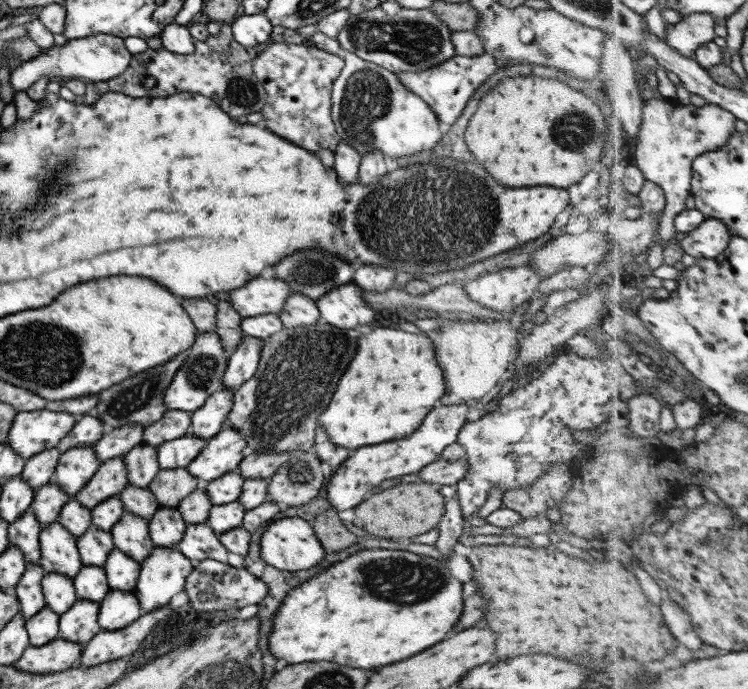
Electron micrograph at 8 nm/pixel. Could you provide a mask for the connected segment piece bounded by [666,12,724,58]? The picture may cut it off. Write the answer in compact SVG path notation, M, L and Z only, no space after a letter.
M695 12L666 30L666 43L687 58L693 58L702 44L715 40L715 23L724 22L709 12Z

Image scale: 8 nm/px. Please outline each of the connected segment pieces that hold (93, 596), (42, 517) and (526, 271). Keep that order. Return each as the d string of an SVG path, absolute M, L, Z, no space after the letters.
M82 566L71 579L77 599L100 602L110 592L105 579L105 571L99 566Z
M54 482L43 484L34 491L29 510L33 512L40 528L43 528L58 518L61 507L68 500L70 500L69 496Z
M519 264L483 273L467 281L463 290L469 300L483 308L509 314L514 307L532 299L541 278L530 264Z

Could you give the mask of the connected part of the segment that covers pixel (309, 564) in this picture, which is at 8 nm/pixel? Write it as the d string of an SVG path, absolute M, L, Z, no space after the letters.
M290 515L273 520L266 525L261 538L259 538L259 555L265 564L271 565L277 570L297 572L298 570L309 570L319 564L325 556L325 551L307 521L300 517L293 518Z

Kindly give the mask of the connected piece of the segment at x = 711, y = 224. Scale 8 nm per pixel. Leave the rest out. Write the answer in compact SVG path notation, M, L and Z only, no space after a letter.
M717 218L705 219L680 244L686 254L698 259L713 259L723 254L732 240L731 229Z

